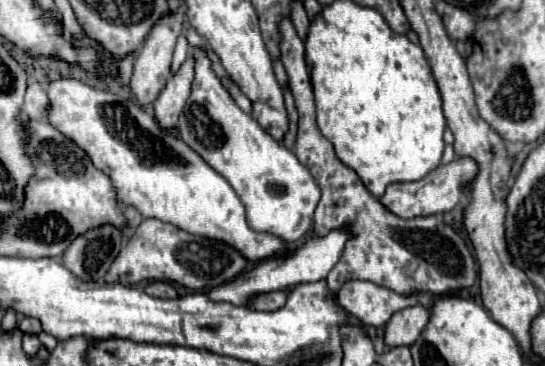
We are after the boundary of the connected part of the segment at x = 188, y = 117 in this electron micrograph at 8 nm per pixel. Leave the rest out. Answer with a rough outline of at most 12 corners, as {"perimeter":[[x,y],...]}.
{"perimeter":[[204,48],[180,138],[252,230],[304,238],[320,198],[292,150],[236,106]]}

